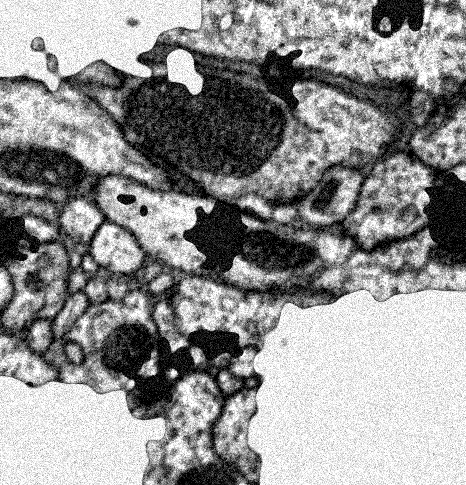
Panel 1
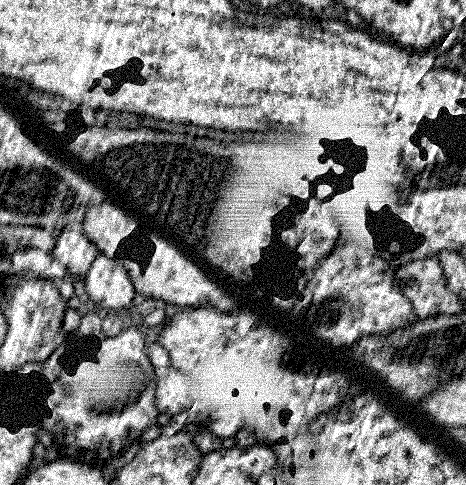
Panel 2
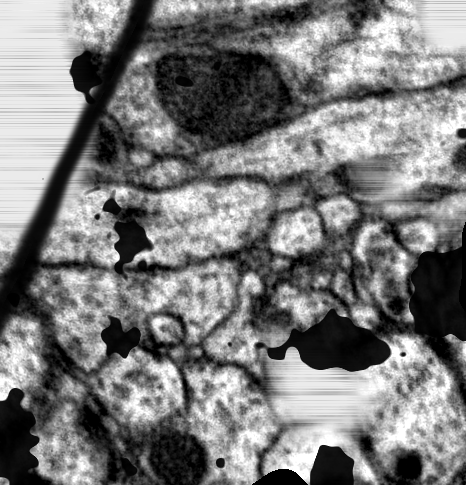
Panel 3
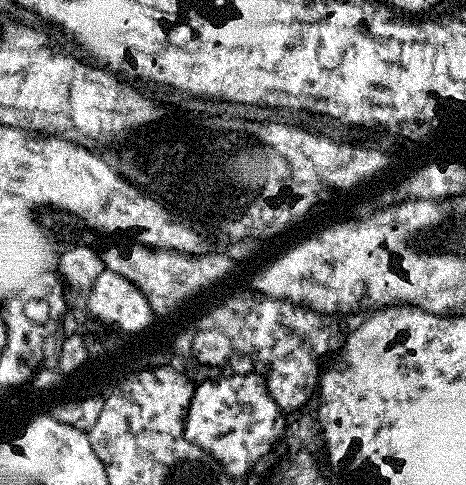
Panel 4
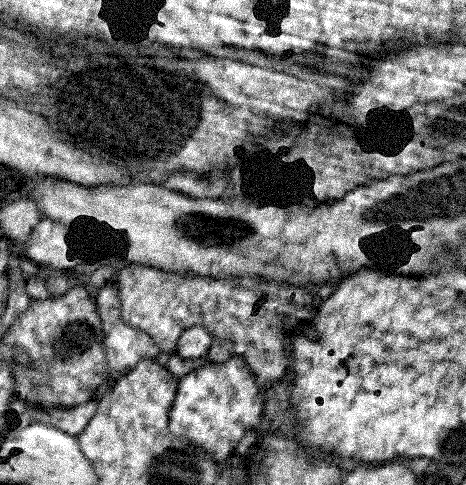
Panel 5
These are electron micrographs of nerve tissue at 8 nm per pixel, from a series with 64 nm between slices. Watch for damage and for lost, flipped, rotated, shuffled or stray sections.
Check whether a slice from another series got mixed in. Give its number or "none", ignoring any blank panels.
none

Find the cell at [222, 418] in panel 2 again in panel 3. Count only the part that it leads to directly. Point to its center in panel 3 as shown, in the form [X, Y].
[166, 330]

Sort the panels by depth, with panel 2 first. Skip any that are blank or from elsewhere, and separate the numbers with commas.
2, 1, 5, 4, 3

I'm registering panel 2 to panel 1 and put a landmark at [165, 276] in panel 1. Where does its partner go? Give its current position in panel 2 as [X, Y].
[160, 312]

